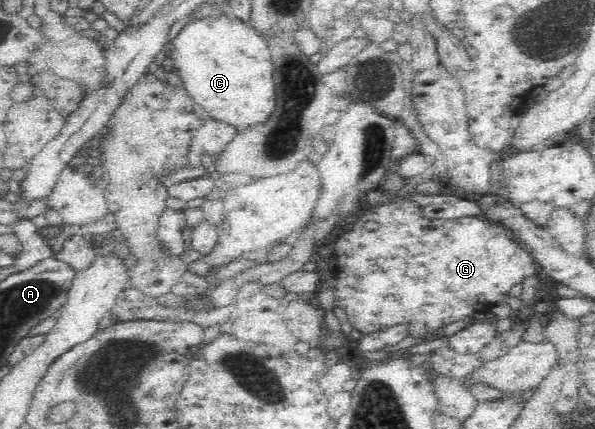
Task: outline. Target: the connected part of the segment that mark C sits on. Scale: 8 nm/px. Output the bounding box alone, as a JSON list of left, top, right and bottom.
[167,16,275,134]

